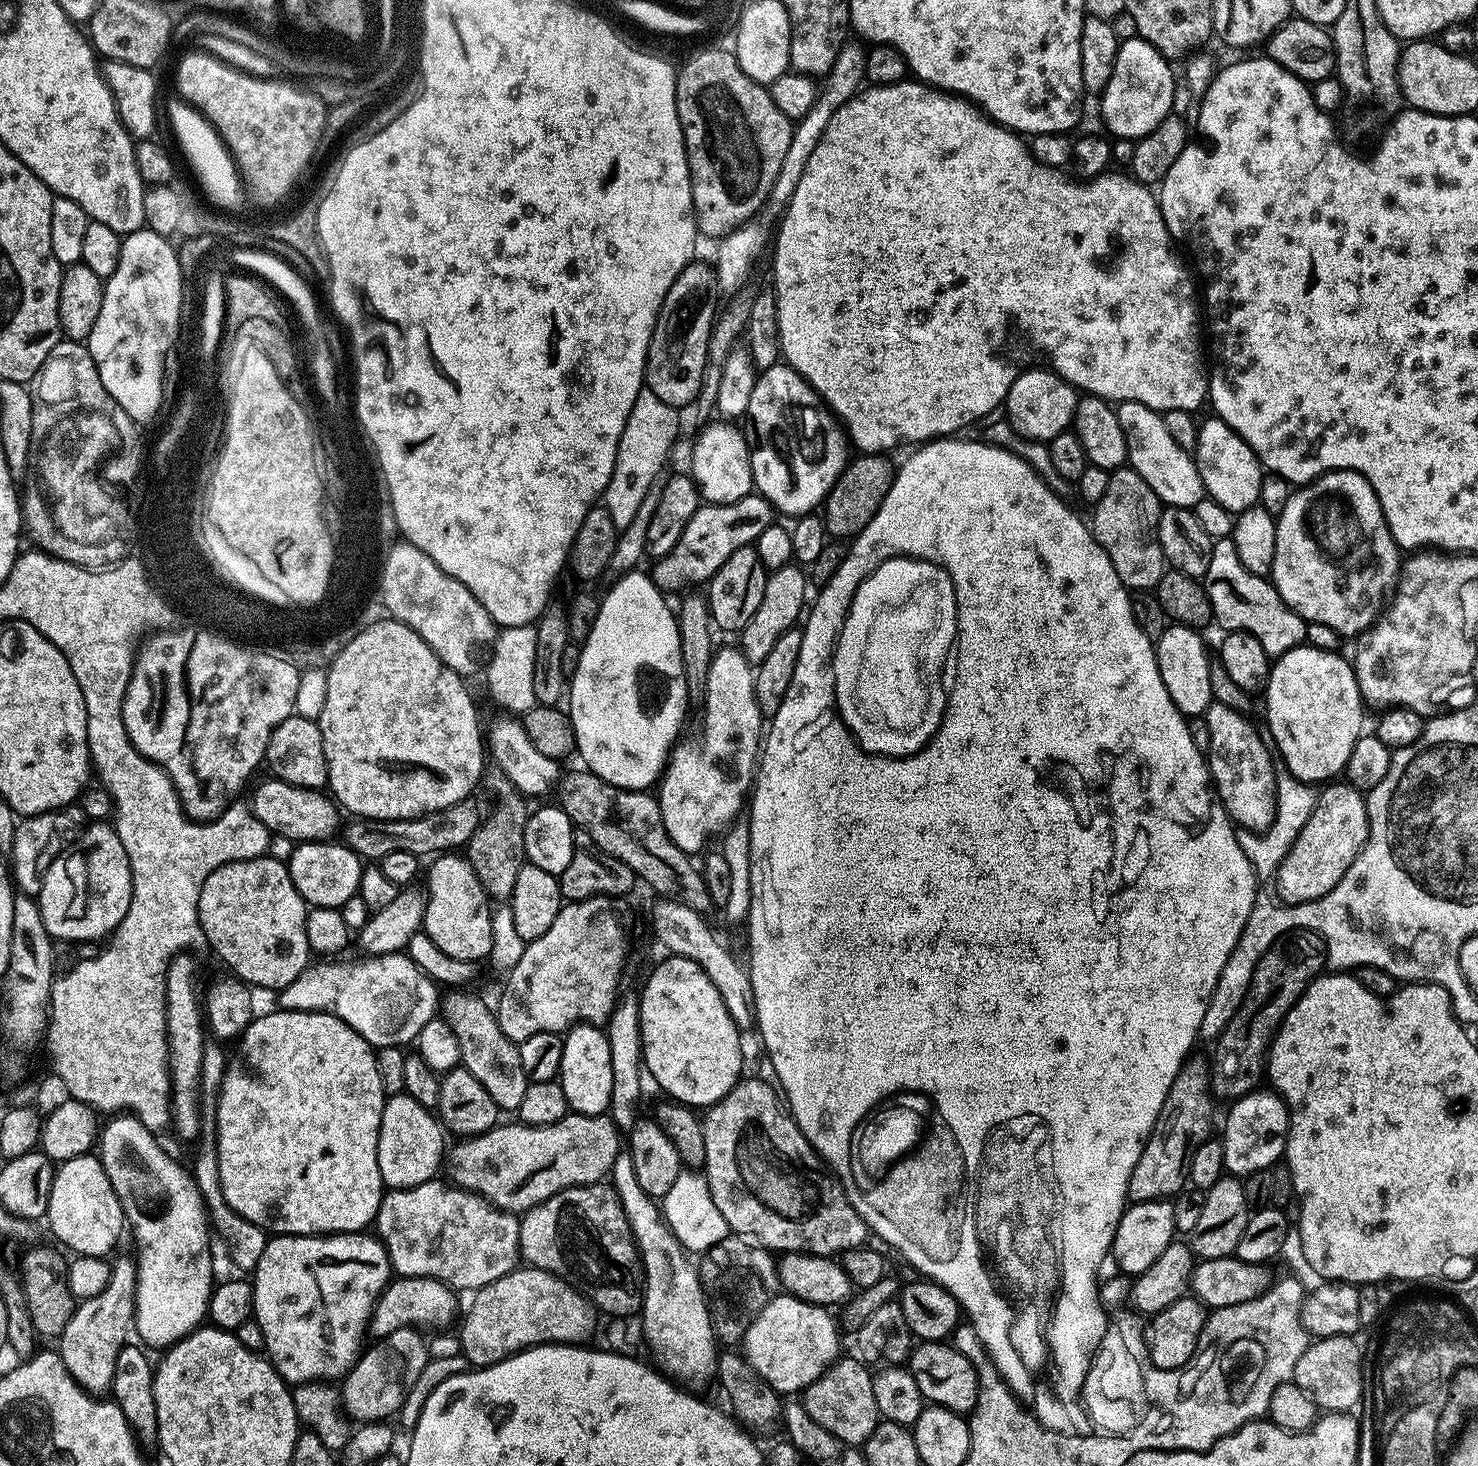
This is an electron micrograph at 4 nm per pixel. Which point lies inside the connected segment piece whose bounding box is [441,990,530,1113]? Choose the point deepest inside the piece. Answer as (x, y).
(495, 1060)

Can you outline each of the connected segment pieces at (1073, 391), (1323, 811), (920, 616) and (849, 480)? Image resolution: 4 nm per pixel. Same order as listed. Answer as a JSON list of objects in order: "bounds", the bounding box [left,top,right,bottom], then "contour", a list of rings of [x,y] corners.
[{"bounds":[1003,366,1080,442],"contour":[[[1033,366],[1021,374],[1010,386],[1003,407],[1008,408],[1007,419],[1022,437],[1050,442],[1058,434],[1069,431],[1076,418],[1080,401],[1078,389],[1059,374],[1043,366]]]},{"bounds":[1276,782,1368,904],"contour":[[[1328,782],[1316,793],[1316,805],[1306,819],[1292,851],[1276,869],[1276,892],[1285,904],[1305,904],[1338,886],[1354,858],[1368,841],[1368,801],[1365,793],[1347,782]]]},{"bounds":[832,556,954,757],"contour":[[[904,556],[892,557],[880,563],[871,574],[864,578],[851,600],[851,606],[848,608],[847,617],[844,619],[843,628],[832,653],[836,711],[859,747],[868,753],[900,757],[904,752],[912,752],[928,738],[928,734],[934,730],[934,726],[938,722],[938,716],[942,710],[942,694],[938,688],[934,688],[934,680],[936,680],[938,666],[942,662],[942,656],[946,652],[946,646],[948,646],[948,642],[952,638],[952,630],[954,630],[954,600],[952,600],[952,588],[950,588],[946,573],[947,571],[943,567],[931,560],[918,560]]]},{"bounds":[822,454,896,538],"contour":[[[860,454],[849,459],[844,472],[838,478],[838,482],[834,482],[822,505],[824,531],[829,537],[855,538],[870,522],[870,518],[874,518],[878,506],[882,506],[890,490],[892,479],[896,476],[896,468],[888,459],[884,454]]]}]

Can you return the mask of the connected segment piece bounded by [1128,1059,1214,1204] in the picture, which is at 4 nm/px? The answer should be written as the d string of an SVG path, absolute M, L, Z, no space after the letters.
M1195 1060L1185 1063L1178 1078L1174 1078L1174 1086L1158 1114L1158 1122L1144 1143L1138 1166L1134 1166L1128 1187L1129 1201L1141 1204L1147 1200L1175 1197L1188 1180L1188 1164L1192 1155L1203 1140L1209 1139L1214 1103L1209 1085L1210 1068L1207 1063L1204 1065L1202 1061Z

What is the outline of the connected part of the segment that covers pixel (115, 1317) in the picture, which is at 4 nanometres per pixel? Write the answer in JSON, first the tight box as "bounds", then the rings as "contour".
{"bounds":[58,1255,136,1394],"contour":[[[131,1255],[120,1256],[111,1261],[111,1266],[110,1280],[106,1282],[102,1294],[94,1294],[94,1298],[79,1301],[72,1311],[70,1322],[66,1322],[66,1330],[62,1330],[58,1338],[58,1351],[66,1370],[70,1370],[74,1382],[93,1394],[104,1394],[111,1389],[118,1354],[129,1339],[134,1324],[136,1261]]]}

